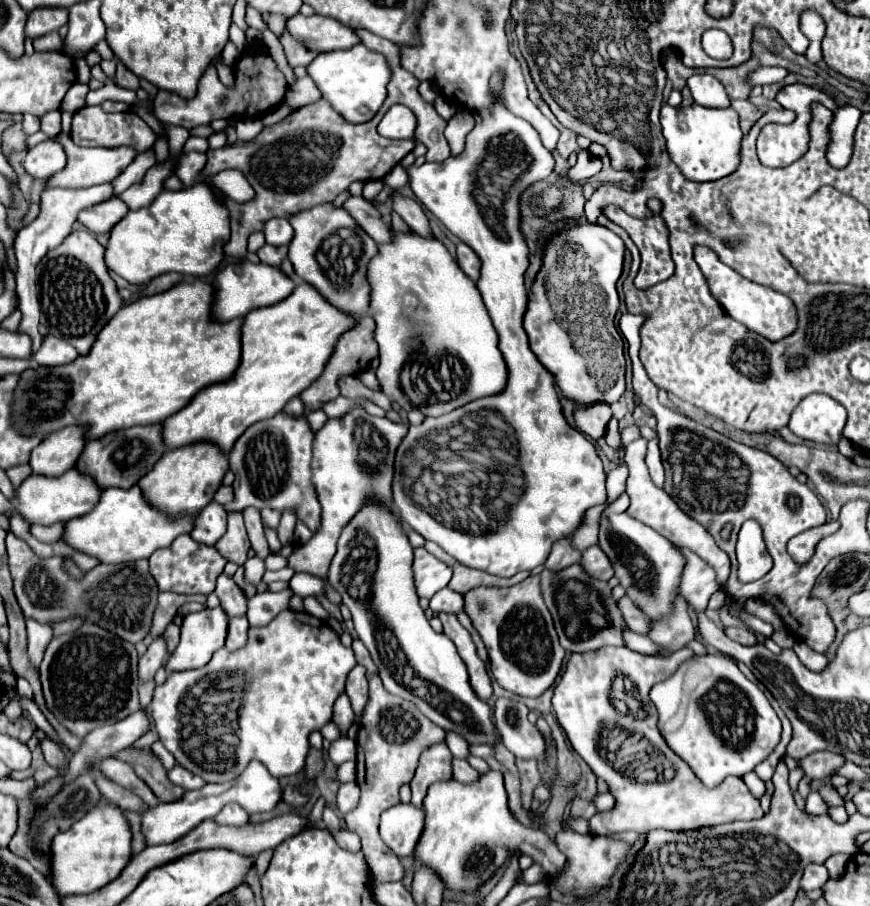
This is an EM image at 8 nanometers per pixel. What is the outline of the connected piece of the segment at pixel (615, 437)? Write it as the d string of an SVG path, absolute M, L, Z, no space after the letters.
M612 417L612 419L608 421L604 441L606 441L610 447L614 447L614 449L620 449L620 447L622 447L622 445L620 445L620 433L618 433L618 419L616 419L616 417Z

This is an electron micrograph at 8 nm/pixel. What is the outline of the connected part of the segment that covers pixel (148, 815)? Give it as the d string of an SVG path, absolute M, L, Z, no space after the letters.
M252 761L238 775L238 779L232 779L228 783L204 785L200 791L186 791L184 799L176 803L160 803L154 809L146 811L142 815L142 835L146 839L146 845L172 843L180 839L184 833L192 831L198 823L216 817L218 811L228 803L240 803L250 813L264 813L264 811L272 811L280 801L280 797L282 797L282 789L278 785L278 779L272 777L260 761Z

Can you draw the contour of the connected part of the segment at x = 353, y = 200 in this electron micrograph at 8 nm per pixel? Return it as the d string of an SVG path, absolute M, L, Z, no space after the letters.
M350 195L350 197L344 201L342 209L344 209L346 213L350 213L352 219L354 219L376 243L382 243L382 241L388 241L388 239L390 239L390 227L380 221L378 209L376 209L370 201L366 201L364 197L354 197L354 195Z

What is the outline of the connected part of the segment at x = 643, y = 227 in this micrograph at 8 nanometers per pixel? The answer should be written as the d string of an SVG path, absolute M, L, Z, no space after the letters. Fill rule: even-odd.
M650 199L652 216L646 219L637 219L624 213L622 209L618 207L608 207L606 209L606 217L613 221L623 229L628 231L630 239L636 243L638 251L640 251L640 257L642 257L642 263L640 263L640 269L638 269L638 275L634 279L634 285L638 289L648 289L664 279L668 279L674 274L675 264L671 259L670 245L669 245L669 232L664 223L662 217L660 217L661 203L658 199ZM653 205L653 206L652 206Z

